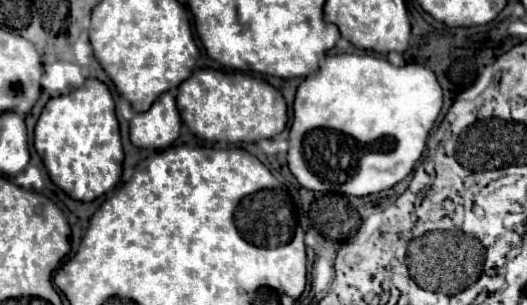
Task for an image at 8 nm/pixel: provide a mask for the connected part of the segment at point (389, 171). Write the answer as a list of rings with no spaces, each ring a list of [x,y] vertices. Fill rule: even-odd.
[[[370,54],[326,56],[320,70],[302,80],[294,100],[292,136],[288,138],[288,168],[308,190],[368,196],[404,180],[420,160],[430,128],[442,108],[442,90],[432,70],[420,64],[392,66]]]

